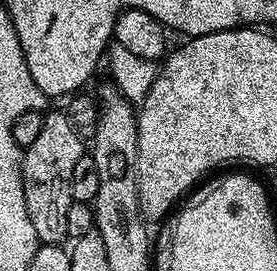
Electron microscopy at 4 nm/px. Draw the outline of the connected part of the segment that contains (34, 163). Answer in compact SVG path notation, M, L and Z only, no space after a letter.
M64 111L48 112L41 117L41 129L35 142L31 142L31 146L24 149L21 157L23 198L27 198L27 214L31 218L31 226L35 226L38 241L41 244L61 244L67 237L67 210L71 209L74 202L71 194L71 174L79 163L79 158L87 155L87 144L79 134L75 134L75 126L71 126Z

